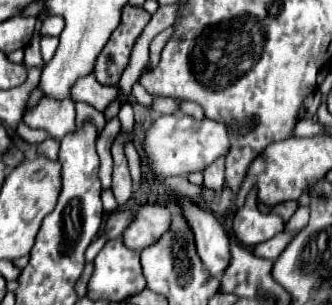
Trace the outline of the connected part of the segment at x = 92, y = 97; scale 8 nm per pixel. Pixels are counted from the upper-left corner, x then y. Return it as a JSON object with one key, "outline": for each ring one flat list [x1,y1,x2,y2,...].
{"outline":[[93,73,85,75,83,79,77,79,75,85,71,87,73,101,85,101,99,111,103,111,109,105,109,101,113,101,115,97,117,97,117,87,101,85]]}

